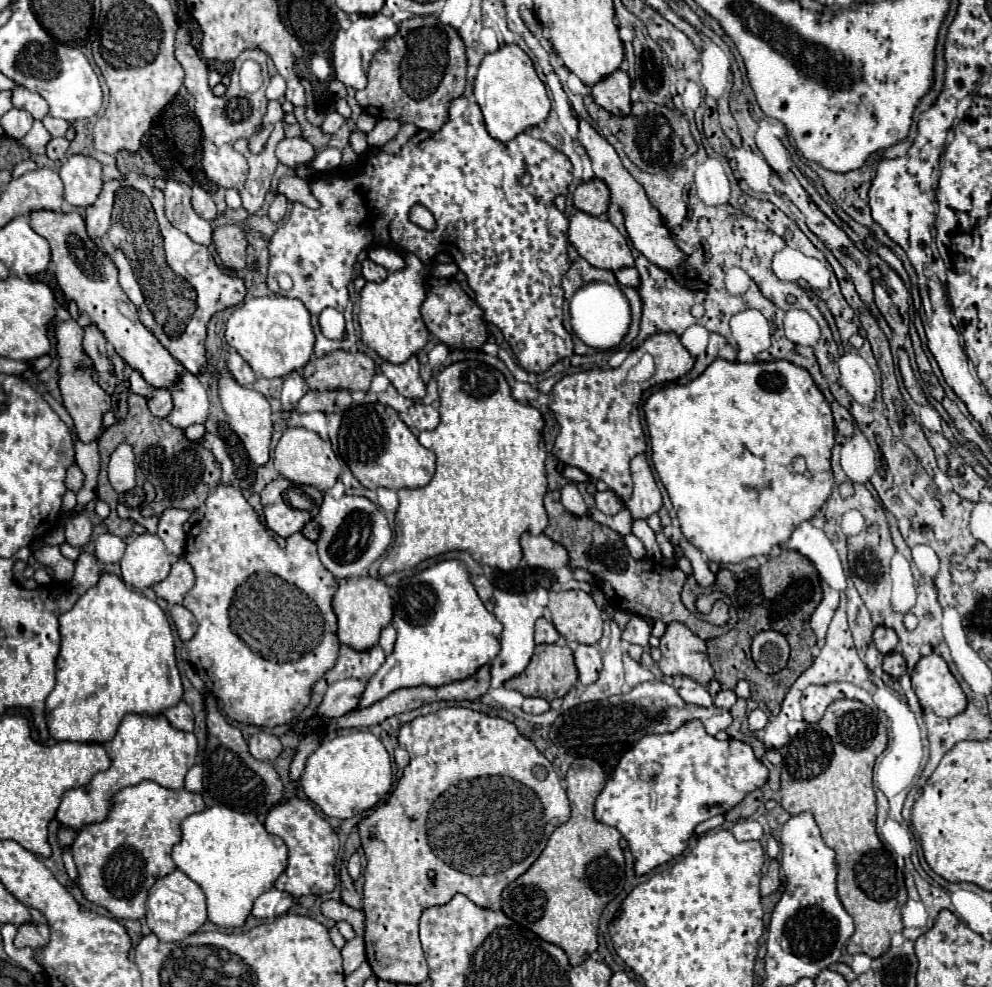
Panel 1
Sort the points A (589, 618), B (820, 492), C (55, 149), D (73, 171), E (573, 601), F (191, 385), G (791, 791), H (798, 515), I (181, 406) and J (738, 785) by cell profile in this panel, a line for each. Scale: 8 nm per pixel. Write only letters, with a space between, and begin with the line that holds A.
A E
B H
C
D
F I
G
J

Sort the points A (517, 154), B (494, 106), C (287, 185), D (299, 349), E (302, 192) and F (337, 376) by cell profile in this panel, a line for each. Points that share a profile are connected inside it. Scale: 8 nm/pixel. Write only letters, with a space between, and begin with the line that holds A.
A
B
C E
D
F

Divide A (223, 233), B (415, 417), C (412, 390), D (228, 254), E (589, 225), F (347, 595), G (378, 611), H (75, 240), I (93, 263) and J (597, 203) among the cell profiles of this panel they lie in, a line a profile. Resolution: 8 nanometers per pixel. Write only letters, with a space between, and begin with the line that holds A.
A D
B
C
E
F G
H I
J

